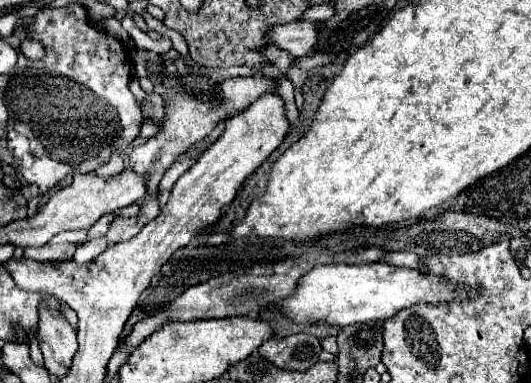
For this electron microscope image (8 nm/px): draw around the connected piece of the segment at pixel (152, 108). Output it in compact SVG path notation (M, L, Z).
M133 77L131 83L129 83L129 89L131 93L135 95L139 107L141 107L141 113L145 119L151 119L153 123L159 125L159 129L163 129L163 119L165 119L165 99L159 95L159 93L145 93L141 87L139 87L139 81Z

